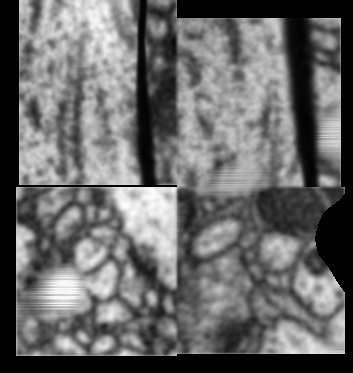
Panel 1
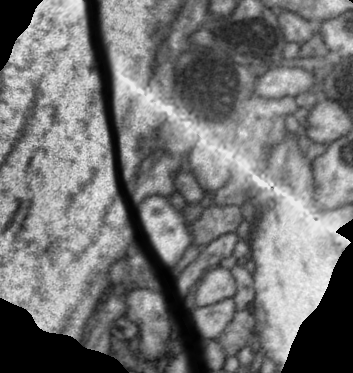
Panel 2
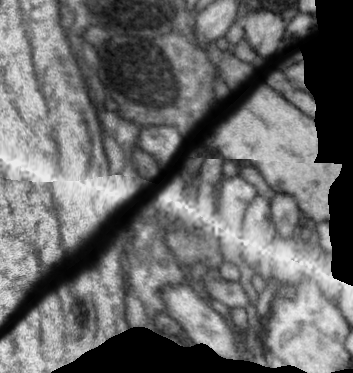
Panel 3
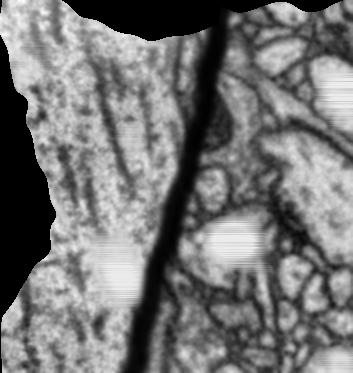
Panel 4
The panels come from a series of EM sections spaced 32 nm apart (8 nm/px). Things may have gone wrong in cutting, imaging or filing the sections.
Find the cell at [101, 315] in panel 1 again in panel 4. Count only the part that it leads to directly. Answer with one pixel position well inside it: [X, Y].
[341, 322]

